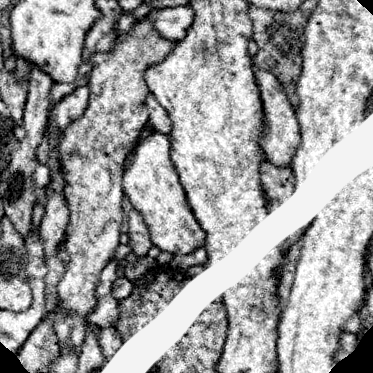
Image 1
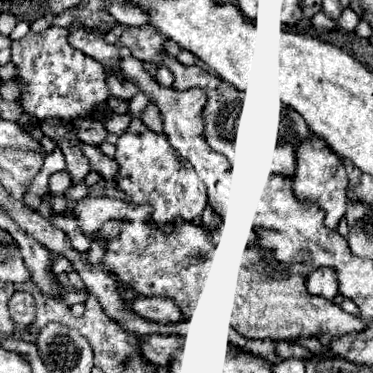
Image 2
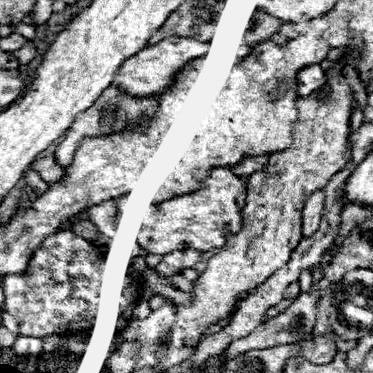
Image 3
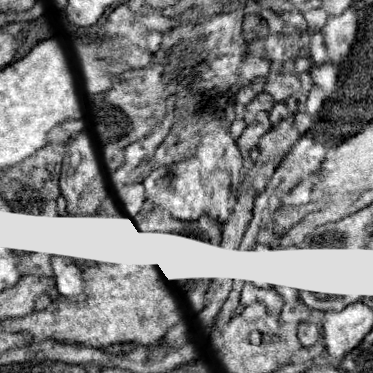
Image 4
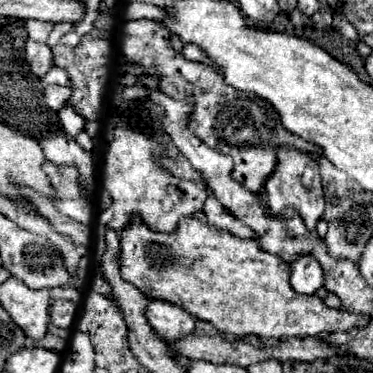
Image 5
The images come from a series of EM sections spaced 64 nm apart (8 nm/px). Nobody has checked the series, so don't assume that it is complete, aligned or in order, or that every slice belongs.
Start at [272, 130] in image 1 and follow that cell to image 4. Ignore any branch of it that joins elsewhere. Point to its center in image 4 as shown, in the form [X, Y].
[86, 178]

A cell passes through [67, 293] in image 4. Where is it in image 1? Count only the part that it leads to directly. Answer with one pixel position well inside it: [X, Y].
[173, 23]

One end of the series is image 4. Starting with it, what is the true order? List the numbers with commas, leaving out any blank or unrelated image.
4, 5, 2, 3, 1

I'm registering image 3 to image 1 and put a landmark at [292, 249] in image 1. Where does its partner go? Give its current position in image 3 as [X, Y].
[64, 142]

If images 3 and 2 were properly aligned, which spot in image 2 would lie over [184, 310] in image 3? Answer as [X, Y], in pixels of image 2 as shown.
[47, 179]

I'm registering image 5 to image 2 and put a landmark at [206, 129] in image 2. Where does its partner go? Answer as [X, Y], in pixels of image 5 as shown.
[206, 128]

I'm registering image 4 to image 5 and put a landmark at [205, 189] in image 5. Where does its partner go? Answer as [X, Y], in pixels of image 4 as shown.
[143, 176]

